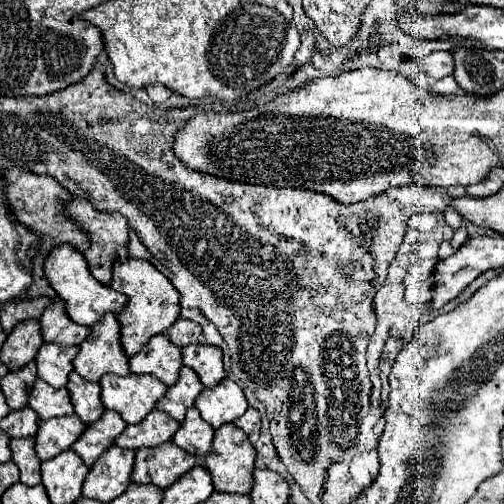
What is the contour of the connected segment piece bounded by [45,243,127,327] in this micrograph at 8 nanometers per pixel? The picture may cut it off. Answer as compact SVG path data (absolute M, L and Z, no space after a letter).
M59 245L55 247L47 261L45 261L45 275L51 283L51 287L59 293L59 297L65 301L67 307L67 315L79 323L79 325L95 325L99 319L103 319L105 313L121 313L127 307L127 299L123 293L117 293L115 289L111 289L109 285L99 283L89 269L87 259L83 257L83 253L75 247L67 245Z

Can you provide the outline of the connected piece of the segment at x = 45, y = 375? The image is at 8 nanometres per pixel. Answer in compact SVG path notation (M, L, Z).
M43 343L35 361L37 375L47 381L55 389L63 389L67 385L69 373L73 371L73 359L79 353L79 347L61 347L53 343Z

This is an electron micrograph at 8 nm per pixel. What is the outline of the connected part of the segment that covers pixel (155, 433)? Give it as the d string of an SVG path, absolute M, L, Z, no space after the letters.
M153 409L151 415L143 419L139 425L129 425L119 439L115 439L115 445L127 447L127 449L141 449L141 447L153 447L161 445L173 439L175 431L179 429L179 421L171 419L169 415L163 415L163 411Z

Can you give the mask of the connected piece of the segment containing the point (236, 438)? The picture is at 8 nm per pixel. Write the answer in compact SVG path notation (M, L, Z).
M227 423L215 431L213 451L205 459L205 467L211 471L215 491L223 493L247 493L251 491L253 471L255 471L255 447L249 443L247 435L233 423Z

